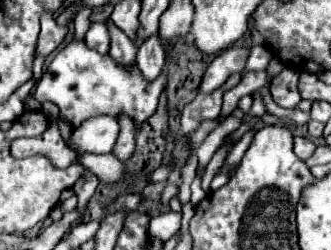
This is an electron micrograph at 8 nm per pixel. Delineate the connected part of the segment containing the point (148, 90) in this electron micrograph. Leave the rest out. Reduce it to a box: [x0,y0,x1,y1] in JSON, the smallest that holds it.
[36,39,168,129]

